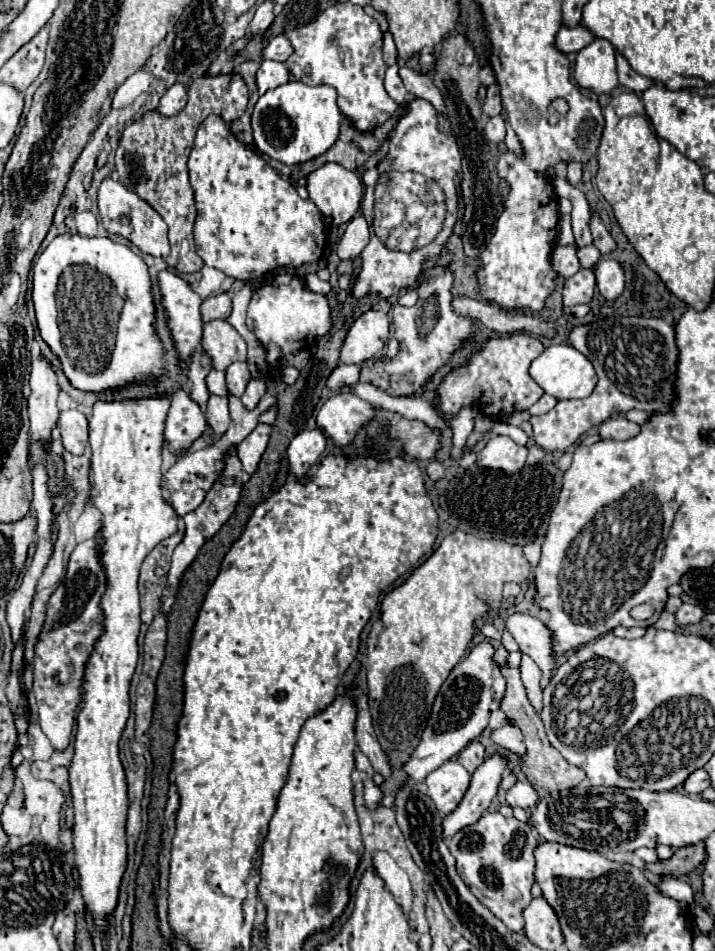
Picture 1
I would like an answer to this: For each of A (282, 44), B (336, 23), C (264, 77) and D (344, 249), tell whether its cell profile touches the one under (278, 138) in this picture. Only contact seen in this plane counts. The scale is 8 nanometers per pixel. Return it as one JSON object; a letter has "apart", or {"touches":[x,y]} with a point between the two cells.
{"A":"apart","B":{"touches":[322,84]},"C":{"touches":[276,87]},"D":"apart"}

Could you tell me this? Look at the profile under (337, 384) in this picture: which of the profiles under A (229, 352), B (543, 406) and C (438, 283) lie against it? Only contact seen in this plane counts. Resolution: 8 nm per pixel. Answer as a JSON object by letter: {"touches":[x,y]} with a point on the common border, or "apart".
{"A":"apart","B":"apart","C":{"touches":[359,372]}}

